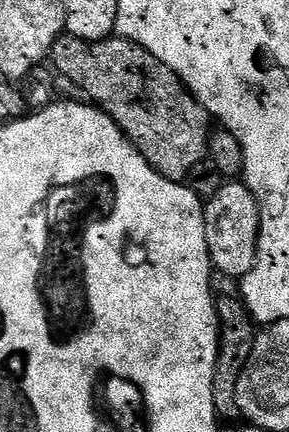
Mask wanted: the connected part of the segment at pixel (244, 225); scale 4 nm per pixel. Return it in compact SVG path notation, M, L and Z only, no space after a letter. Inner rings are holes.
M223 183L206 198L203 207L205 239L216 274L242 279L255 262L255 238L259 235L259 208L242 183ZM236 184L236 185L235 185Z

